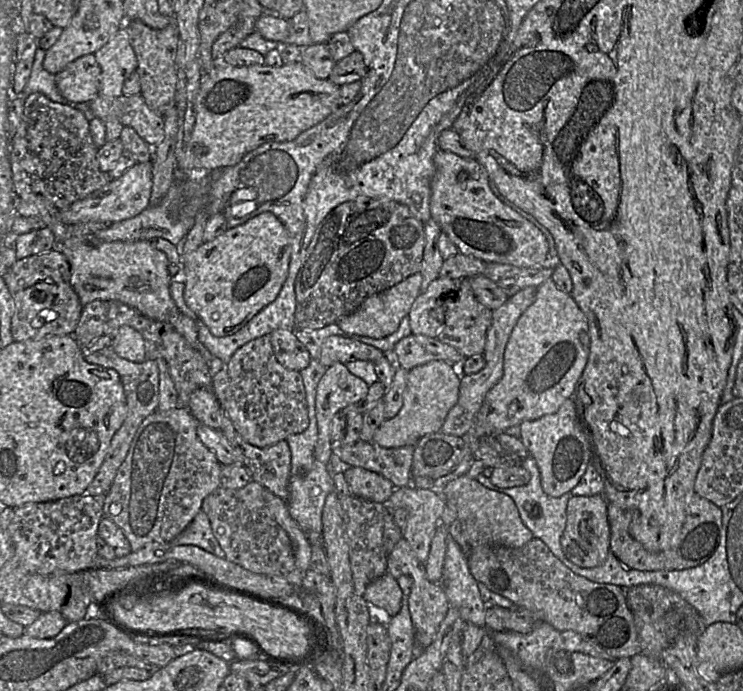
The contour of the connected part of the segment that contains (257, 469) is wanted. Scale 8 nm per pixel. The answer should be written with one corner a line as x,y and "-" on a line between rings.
224,411
220,431
235,448
243,453
244,465
253,481
287,501
292,476
292,455
288,443
284,440
266,448
254,446
243,439

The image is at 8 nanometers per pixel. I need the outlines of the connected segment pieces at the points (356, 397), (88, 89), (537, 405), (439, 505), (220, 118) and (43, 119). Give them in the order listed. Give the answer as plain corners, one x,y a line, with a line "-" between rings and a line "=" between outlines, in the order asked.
333,363
327,367
316,388
315,417
318,428
318,440
314,447
314,458
328,465
335,443
330,436
330,426
334,415
346,406
363,400
368,393
369,385
361,378
353,375
344,364
=
93,54
69,63
55,78
60,94
69,102
91,103
99,96
100,67
=
551,278
547,279
537,287
534,302
523,312
513,328
504,352
502,378
486,394
471,428
462,436
468,445
468,455
464,459
471,459
480,437
506,432
509,427
519,426
523,421
557,412
567,398
573,398
577,382
587,364
588,354
589,335
585,314
570,294
561,291
=
413,487
395,488
387,505
391,509
403,508
408,512
403,538
419,561
424,563
430,551
432,538
446,507
438,491
=
222,62
215,64
204,79
194,99
195,123
189,141
176,144
178,169
185,176
192,172
210,173
230,167
249,152
268,142
288,142
317,125
339,107
340,88
329,79
319,79
301,62
280,67
250,65
235,67
=
23,92
18,95
23,97
23,113
21,124
19,125
16,134
10,139
10,162
13,177
14,191
18,199
28,194
35,194
43,196
48,199
58,210
67,209
69,206
77,201
83,200
93,192
101,189
109,182
109,175
100,169
96,159
97,148
93,143
92,136
89,129
89,122
84,117
83,113
67,104
60,104
51,101
45,95
35,92
25,95

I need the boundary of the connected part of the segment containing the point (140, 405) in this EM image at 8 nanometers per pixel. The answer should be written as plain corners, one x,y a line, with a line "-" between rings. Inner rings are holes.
111,347
103,348
91,353
84,352
83,356
84,360
88,363
115,370
120,376
126,396
127,414
125,420
113,436
107,455
97,475
85,492
85,494
94,497
105,497
113,484
118,469
127,456
131,443
141,423
158,410
160,400
159,369
156,362
153,360
145,359
143,362
133,362
121,358

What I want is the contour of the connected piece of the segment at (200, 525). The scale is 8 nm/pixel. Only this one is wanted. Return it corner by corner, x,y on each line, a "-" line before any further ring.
200,511
191,525
170,544
198,546
219,558
225,558
225,552
213,533
207,514
203,511

